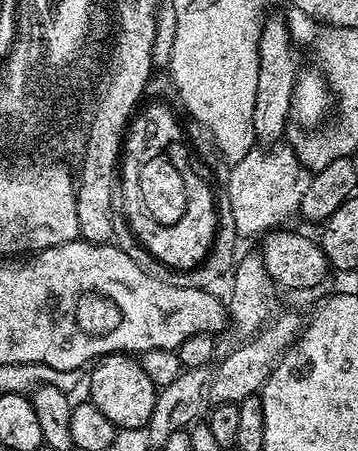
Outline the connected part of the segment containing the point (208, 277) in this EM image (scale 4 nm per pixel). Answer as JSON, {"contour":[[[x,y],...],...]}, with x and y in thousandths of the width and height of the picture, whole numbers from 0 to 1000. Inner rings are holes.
{"contour":[[[626,428],[609,441],[609,510],[603,525],[592,539],[592,550],[573,570],[570,581],[550,588],[536,599],[492,599],[464,590],[433,574],[399,543],[380,530],[377,517],[366,512],[355,481],[344,475],[321,479],[324,497],[313,510],[313,530],[321,545],[341,552],[341,561],[352,561],[352,570],[363,570],[363,579],[374,579],[374,588],[385,588],[385,596],[397,596],[397,605],[419,605],[425,616],[453,623],[464,632],[497,632],[508,641],[592,641],[615,616],[634,612],[651,599],[654,585],[662,581],[659,539],[665,523],[656,512],[654,475],[642,459],[642,437]]]}

